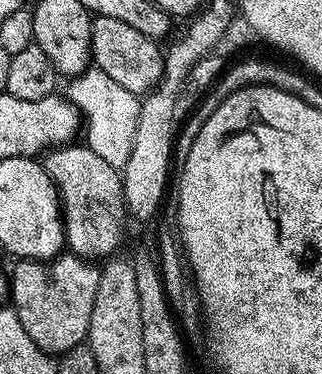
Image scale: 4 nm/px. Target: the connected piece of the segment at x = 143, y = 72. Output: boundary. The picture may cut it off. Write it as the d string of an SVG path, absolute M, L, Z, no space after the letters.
M98 16L93 17L91 27L91 61L96 68L103 71L103 75L111 75L111 79L115 79L119 87L138 95L148 93L160 83L165 66L162 46L154 38L143 35L143 31L135 31L135 27L131 27L131 23L123 23L123 19Z

